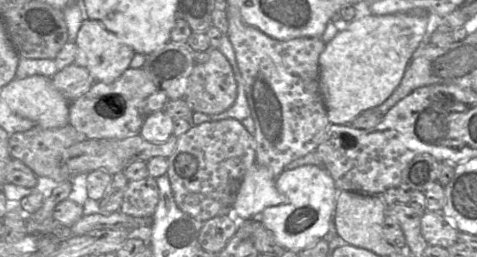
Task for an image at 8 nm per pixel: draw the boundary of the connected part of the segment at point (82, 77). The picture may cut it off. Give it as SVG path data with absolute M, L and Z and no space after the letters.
M75 63L57 71L51 80L53 85L70 101L87 93L95 82L88 69Z

